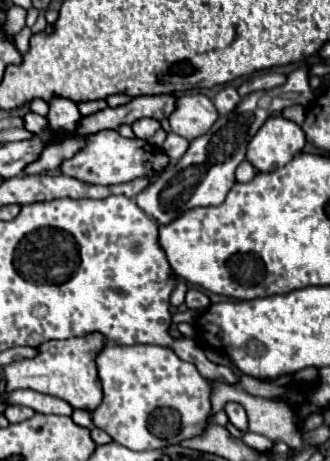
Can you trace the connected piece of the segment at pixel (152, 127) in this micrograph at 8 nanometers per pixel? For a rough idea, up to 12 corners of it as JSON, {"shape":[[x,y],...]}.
{"shape":[[139,119],[131,127],[139,139],[149,139],[161,125],[157,119]]}

